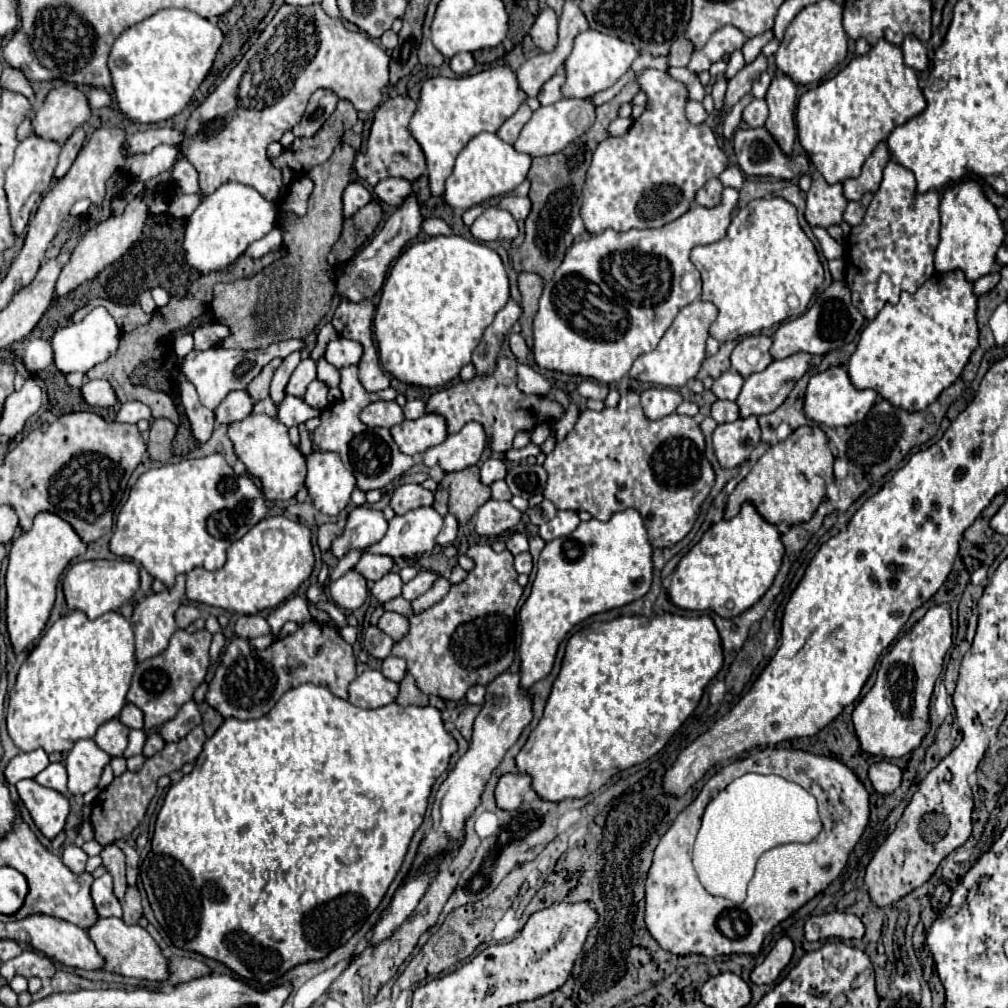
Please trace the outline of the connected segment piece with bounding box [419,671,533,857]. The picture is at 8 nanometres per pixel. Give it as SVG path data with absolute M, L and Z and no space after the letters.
M505 671L497 679L493 679L487 685L485 705L481 708L473 724L473 734L469 751L457 761L455 769L449 773L449 777L443 781L443 785L437 791L435 803L433 803L433 833L427 833L419 847L419 857L429 857L437 849L445 849L451 857L463 841L463 825L465 819L475 811L479 805L479 797L483 793L483 787L493 773L493 769L501 763L505 751L513 747L513 743L519 739L521 731L531 723L533 719L533 701L525 689L521 689L521 673L519 671Z

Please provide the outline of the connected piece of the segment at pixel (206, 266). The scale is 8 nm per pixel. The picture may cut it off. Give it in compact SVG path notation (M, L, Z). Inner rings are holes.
M223 183L211 195L201 199L201 205L187 219L183 249L185 261L201 273L217 271L233 263L255 239L267 235L277 224L277 206L267 201L255 187L243 183Z

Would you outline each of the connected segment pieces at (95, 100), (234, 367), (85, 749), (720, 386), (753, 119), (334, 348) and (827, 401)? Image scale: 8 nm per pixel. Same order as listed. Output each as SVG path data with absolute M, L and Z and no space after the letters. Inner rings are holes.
M91 89L87 93L87 101L91 107L105 107L111 105L111 95L105 89Z
M287 339L281 343L273 343L265 349L225 349L225 347L213 347L207 351L191 351L185 359L181 359L181 373L197 387L199 399L205 407L215 409L225 397L227 393L235 391L235 389L247 389L247 385L251 383L251 379L255 379L259 375L259 371L275 357L287 357L293 351L301 351L305 347L303 339Z
M79 739L65 759L69 775L69 791L73 795L87 793L97 787L103 767L109 765L111 755L101 751L93 739Z
M729 369L729 371L725 371L721 377L715 379L711 391L713 391L719 399L735 401L735 399L739 397L739 393L741 393L743 383L745 383L743 375L737 373L737 371L733 371L733 369Z
M753 99L745 109L743 109L743 121L749 127L761 127L767 119L767 103L765 99Z
M339 337L339 339L331 341L327 345L327 351L325 351L325 359L331 365L335 365L337 369L357 365L361 361L361 355L363 355L363 347L357 341L345 339L345 337Z
M831 367L831 369L817 373L809 379L803 411L805 411L807 419L811 419L819 425L827 425L827 427L833 427L833 429L841 427L841 425L847 427L847 425L861 421L869 413L869 409L875 403L875 397L877 397L877 393L871 391L871 389L863 389L863 391L855 389L843 367Z

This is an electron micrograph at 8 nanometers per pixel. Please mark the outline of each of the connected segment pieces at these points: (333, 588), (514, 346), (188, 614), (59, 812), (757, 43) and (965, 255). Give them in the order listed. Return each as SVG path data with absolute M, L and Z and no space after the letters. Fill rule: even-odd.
M355 569L347 571L341 579L329 583L327 589L329 589L329 597L333 599L333 603L337 603L337 607L345 611L359 609L367 599L365 579Z
M511 333L509 335L509 343L511 343L511 351L517 359L523 359L527 355L527 345L525 345L525 339L519 335L519 333Z
M181 605L175 613L175 621L177 621L177 627L179 629L185 629L189 623L193 623L195 619L199 619L201 613L195 605Z
M23 779L15 787L39 831L45 837L55 839L65 827L69 815L69 801L59 791L41 787L35 779Z
M767 31L767 33L759 35L759 37L749 39L749 41L745 43L745 47L743 47L743 57L745 57L745 61L747 61L747 63L751 63L753 59L757 59L757 55L761 53L761 47L763 47L765 43L769 43L769 41L771 41L771 37L773 37L773 33L771 33L771 31Z
M961 181L949 187L941 199L941 239L935 249L935 269L939 273L963 271L969 283L975 283L979 277L989 275L995 265L995 253L1005 239L1003 223L997 215L995 205L983 195L979 183Z

